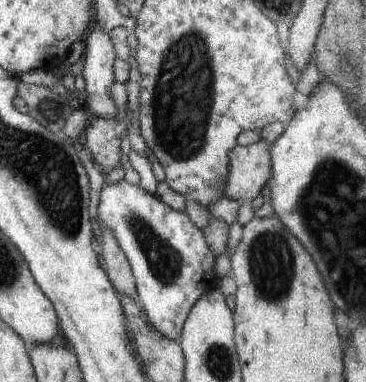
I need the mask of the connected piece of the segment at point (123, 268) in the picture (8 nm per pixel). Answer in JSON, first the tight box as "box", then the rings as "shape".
{"box":[97,226,138,300],"shape":[[[101,226],[101,236],[97,239],[98,252],[107,265],[105,272],[116,293],[138,300],[133,272],[126,255],[115,239],[115,234],[109,228]]]}

